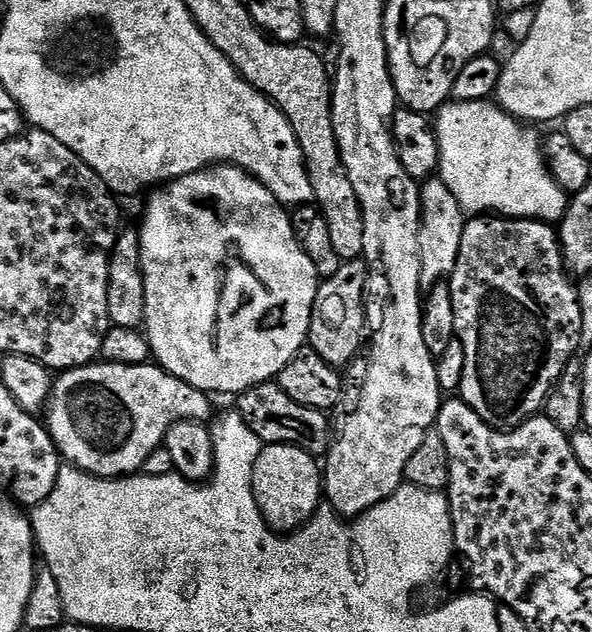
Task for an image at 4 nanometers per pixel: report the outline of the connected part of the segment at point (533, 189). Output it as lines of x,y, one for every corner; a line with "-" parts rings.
449,100
436,113
438,134
437,176
448,187
459,209
466,215
501,215
503,217
527,217
533,221
561,222
566,213
568,195
556,183
546,166
544,141
538,138
537,128
523,123
505,113
493,100

